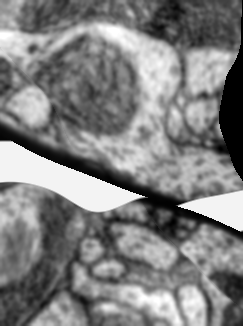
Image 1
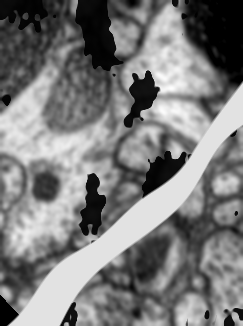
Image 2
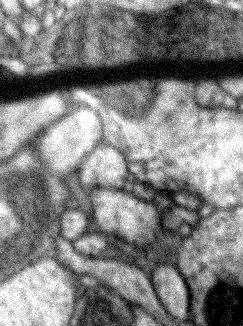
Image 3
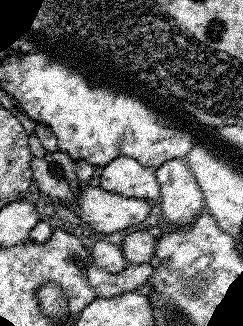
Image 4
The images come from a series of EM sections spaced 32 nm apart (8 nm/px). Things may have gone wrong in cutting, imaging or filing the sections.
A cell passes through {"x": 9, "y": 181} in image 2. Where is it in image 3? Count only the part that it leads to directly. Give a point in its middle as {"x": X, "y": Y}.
{"x": 210, "y": 94}

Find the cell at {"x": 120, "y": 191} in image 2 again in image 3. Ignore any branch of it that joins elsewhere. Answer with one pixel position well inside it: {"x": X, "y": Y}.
{"x": 144, "y": 191}

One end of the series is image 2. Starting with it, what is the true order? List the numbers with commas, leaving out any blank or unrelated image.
2, 4, 1, 3

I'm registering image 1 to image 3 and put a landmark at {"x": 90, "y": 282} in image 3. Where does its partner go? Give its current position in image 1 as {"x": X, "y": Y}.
{"x": 110, "y": 307}

